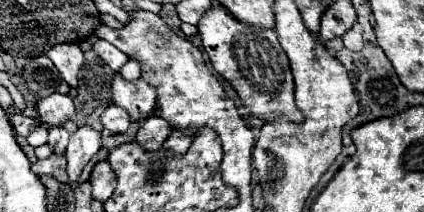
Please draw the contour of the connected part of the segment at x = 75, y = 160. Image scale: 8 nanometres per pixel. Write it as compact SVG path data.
M89 125L79 127L71 139L69 139L69 147L65 151L67 157L67 173L69 173L69 181L77 181L77 177L81 175L83 167L91 161L91 157L101 149L101 131L95 131Z

